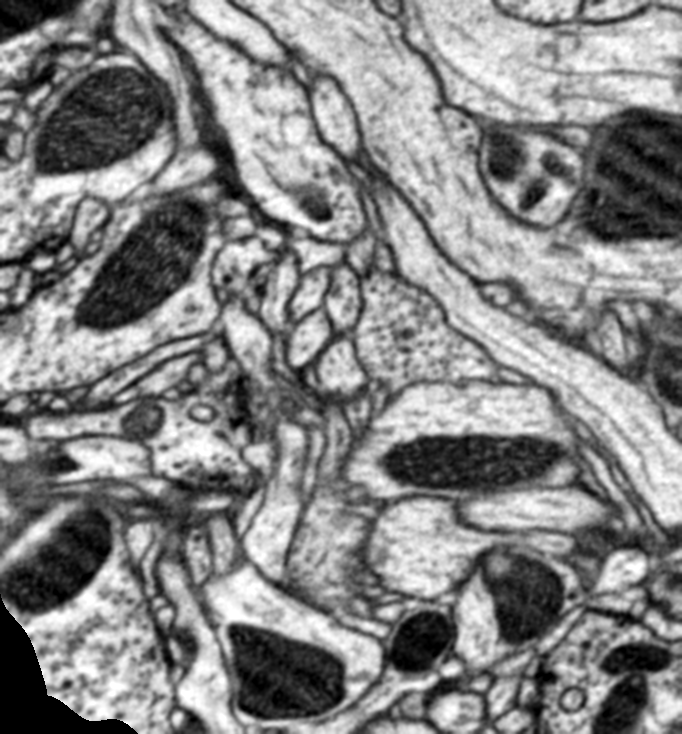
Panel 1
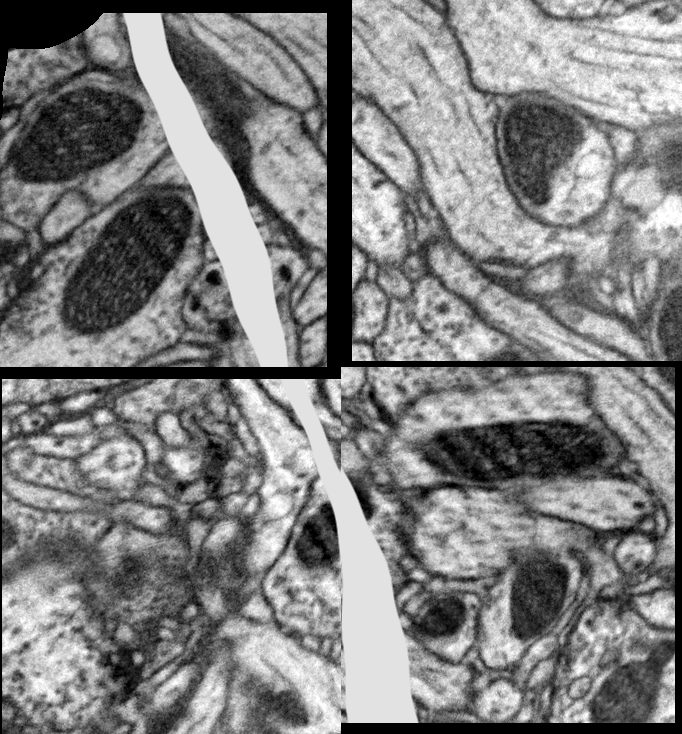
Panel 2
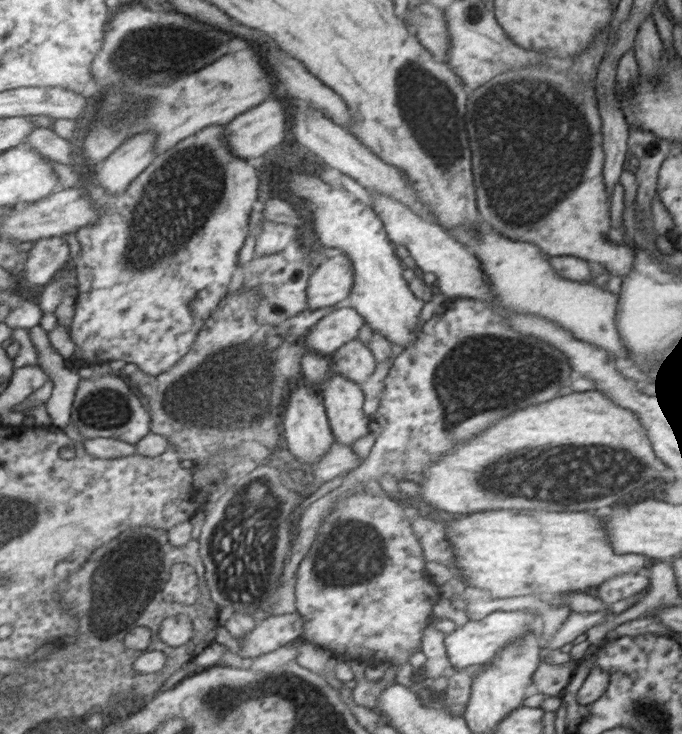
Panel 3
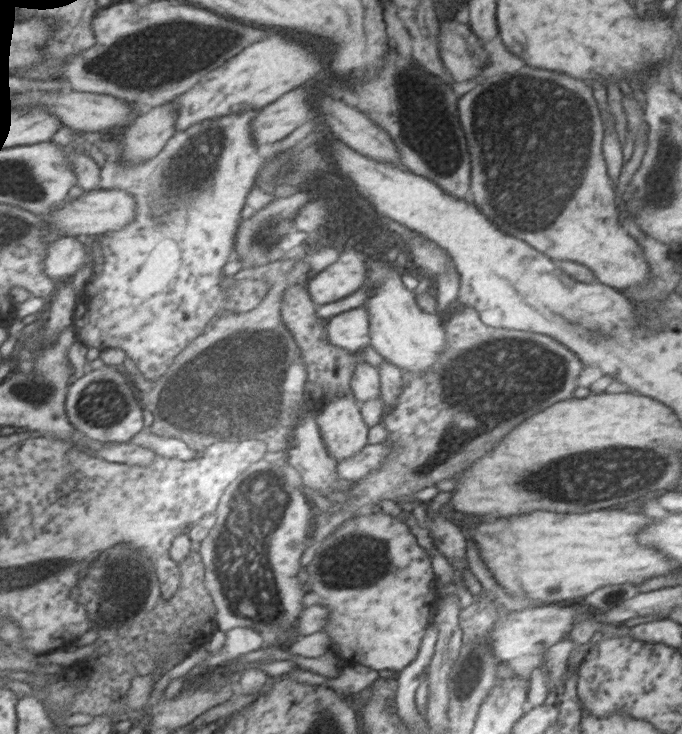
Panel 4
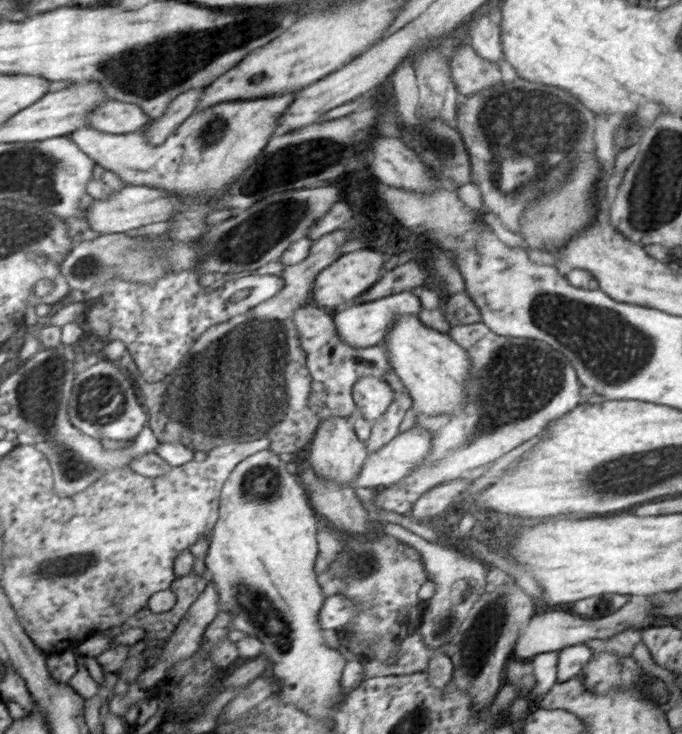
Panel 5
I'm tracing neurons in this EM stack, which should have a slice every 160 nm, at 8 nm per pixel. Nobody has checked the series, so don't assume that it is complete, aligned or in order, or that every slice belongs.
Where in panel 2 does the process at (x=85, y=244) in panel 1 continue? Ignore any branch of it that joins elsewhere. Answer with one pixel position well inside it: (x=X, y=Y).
(x=75, y=208)

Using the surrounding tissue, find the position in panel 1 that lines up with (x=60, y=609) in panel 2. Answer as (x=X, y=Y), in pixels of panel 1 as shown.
(x=80, y=591)

